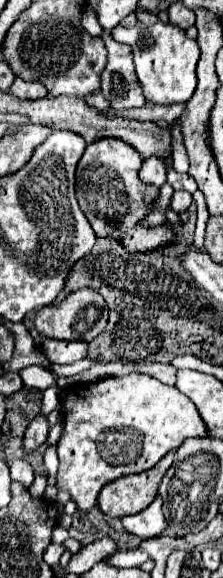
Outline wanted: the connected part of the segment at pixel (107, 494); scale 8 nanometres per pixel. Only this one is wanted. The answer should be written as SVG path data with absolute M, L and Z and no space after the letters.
M173 453L165 455L165 459L157 463L157 467L145 473L127 475L107 483L97 497L99 509L109 517L125 517L141 513L157 497L157 487L165 471L171 467L171 463L173 463Z

